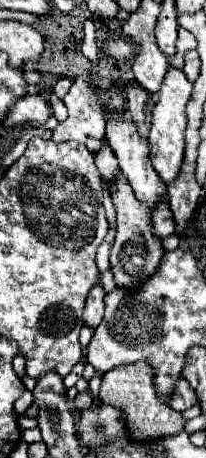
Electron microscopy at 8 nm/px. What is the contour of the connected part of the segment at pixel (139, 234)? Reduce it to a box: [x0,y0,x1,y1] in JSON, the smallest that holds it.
[110,171,164,287]

